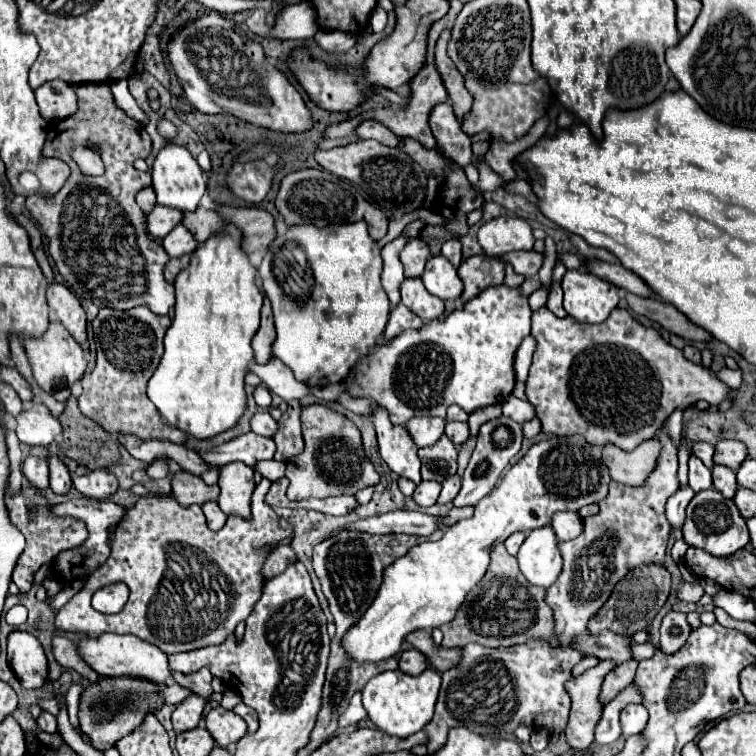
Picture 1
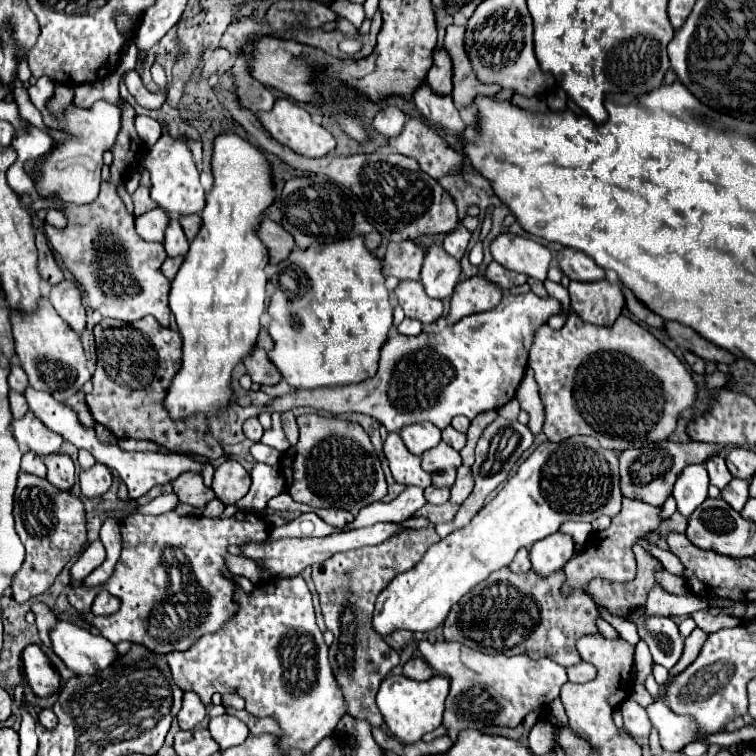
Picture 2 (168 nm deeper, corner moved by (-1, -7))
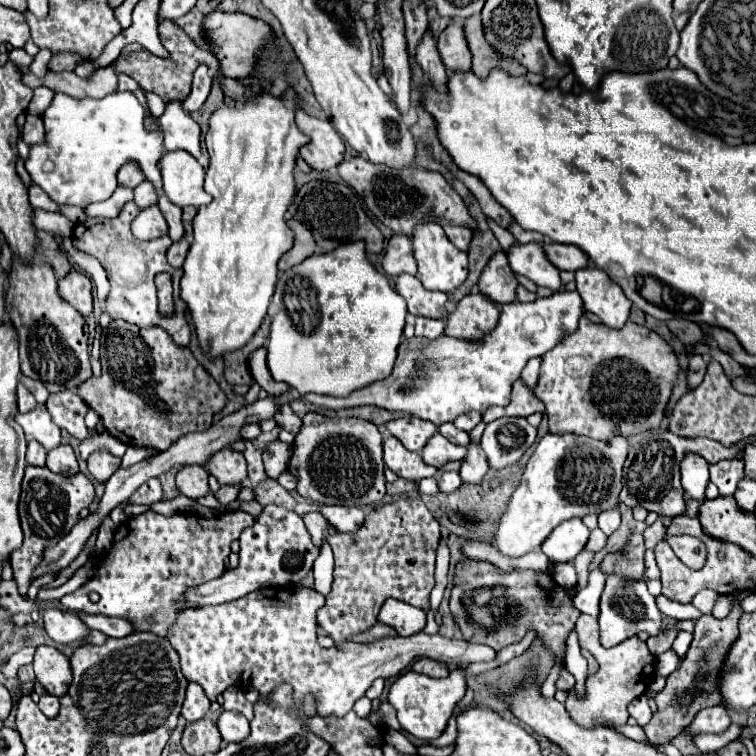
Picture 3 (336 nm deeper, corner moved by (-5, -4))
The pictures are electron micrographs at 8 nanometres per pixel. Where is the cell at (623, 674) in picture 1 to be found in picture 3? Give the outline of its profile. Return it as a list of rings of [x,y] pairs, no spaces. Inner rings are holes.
[[[734,610],[724,620],[718,620],[718,618],[710,616],[710,614],[708,616],[700,616],[696,620],[694,640],[690,644],[690,650],[688,650],[686,658],[666,678],[664,690],[654,694],[656,712],[654,712],[652,720],[644,726],[646,742],[650,746],[668,744],[678,734],[682,734],[684,728],[688,728],[688,724],[692,724],[692,720],[696,718],[696,712],[700,712],[700,710],[704,710],[708,706],[722,706],[724,704],[724,698],[720,696],[720,672],[724,668],[724,660],[728,656],[728,648],[732,648],[732,644],[736,642],[738,620],[740,620],[740,612],[738,610]]]

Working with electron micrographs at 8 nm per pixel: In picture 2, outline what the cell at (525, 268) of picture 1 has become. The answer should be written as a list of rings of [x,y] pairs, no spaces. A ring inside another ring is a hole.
[[[492,261],[492,263],[488,265],[486,277],[488,277],[492,283],[500,285],[504,291],[510,289],[510,287],[514,287],[514,285],[524,285],[524,283],[528,281],[528,275],[520,275],[520,273],[508,271],[506,267],[502,267],[502,265],[496,263],[496,261]]]

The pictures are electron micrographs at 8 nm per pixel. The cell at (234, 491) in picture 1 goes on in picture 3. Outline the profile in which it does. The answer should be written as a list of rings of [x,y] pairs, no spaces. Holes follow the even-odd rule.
[[[230,446],[214,452],[208,462],[206,468],[210,470],[210,474],[220,482],[220,484],[240,484],[246,478],[246,460],[242,452],[232,450]]]

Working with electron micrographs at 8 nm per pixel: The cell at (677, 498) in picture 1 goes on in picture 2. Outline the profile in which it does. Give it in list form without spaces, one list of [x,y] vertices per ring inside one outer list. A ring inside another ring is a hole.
[[[688,465],[678,475],[674,485],[674,499],[678,513],[690,517],[692,511],[708,497],[708,473],[704,465]]]

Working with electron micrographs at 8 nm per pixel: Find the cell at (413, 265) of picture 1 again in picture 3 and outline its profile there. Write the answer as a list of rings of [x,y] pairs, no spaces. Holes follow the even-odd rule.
[[[394,234],[388,242],[382,268],[388,276],[396,278],[404,272],[416,274],[416,260],[412,256],[412,240],[406,234]]]

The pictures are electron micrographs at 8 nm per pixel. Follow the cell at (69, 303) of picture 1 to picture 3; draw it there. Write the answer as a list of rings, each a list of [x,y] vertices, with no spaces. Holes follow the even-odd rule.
[[[70,270],[68,276],[58,280],[58,292],[82,316],[88,316],[92,312],[92,282],[86,274]]]

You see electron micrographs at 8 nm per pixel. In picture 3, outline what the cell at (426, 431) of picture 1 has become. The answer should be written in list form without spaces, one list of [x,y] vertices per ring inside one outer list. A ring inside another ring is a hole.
[[[404,416],[404,418],[394,418],[386,422],[386,430],[398,438],[408,450],[422,452],[430,436],[436,432],[436,426],[428,420],[420,420],[414,416]]]

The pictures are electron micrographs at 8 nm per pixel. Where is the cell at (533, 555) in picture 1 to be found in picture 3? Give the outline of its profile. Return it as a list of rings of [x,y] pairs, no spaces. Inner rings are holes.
[[[580,518],[566,520],[564,524],[552,530],[552,536],[548,536],[548,540],[544,540],[542,552],[554,564],[572,562],[576,554],[580,554],[580,550],[586,546],[588,536],[590,536],[590,530],[584,526]]]

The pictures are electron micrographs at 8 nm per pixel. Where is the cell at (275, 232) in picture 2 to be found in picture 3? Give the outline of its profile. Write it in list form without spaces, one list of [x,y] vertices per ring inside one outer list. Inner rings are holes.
[[[288,220],[288,226],[294,230],[296,234],[296,240],[294,240],[294,248],[288,250],[280,262],[278,262],[278,268],[280,270],[288,270],[300,262],[304,262],[308,256],[312,256],[316,252],[316,242],[314,242],[314,236],[312,232],[308,232],[308,228],[304,228],[304,224],[300,224],[298,220]]]

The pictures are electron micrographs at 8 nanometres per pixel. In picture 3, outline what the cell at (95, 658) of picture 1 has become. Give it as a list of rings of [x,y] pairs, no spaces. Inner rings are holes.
[[[44,608],[42,618],[48,636],[58,644],[70,644],[82,640],[88,634],[88,626],[76,614],[58,608]]]

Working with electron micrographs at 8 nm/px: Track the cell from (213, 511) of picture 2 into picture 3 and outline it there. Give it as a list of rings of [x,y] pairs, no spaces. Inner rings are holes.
[[[220,486],[220,490],[216,492],[216,498],[218,498],[218,502],[220,502],[222,506],[228,506],[230,502],[234,502],[234,500],[238,498],[240,490],[242,490],[242,488],[228,488],[228,486]]]

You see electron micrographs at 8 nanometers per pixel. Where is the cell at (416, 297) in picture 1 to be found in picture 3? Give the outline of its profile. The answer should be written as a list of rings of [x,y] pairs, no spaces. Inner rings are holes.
[[[400,274],[396,280],[396,292],[406,300],[408,312],[414,316],[426,318],[446,318],[446,300],[444,292],[430,292],[422,288],[420,280],[412,274]]]

